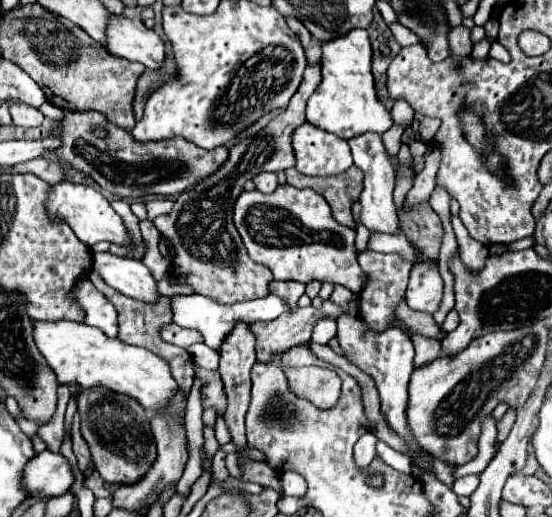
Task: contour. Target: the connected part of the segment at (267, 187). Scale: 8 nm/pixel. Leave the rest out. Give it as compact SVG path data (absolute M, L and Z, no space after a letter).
M258 173L258 175L254 177L254 185L256 185L256 189L262 191L262 193L272 193L272 191L278 187L278 183L276 183L276 173Z

